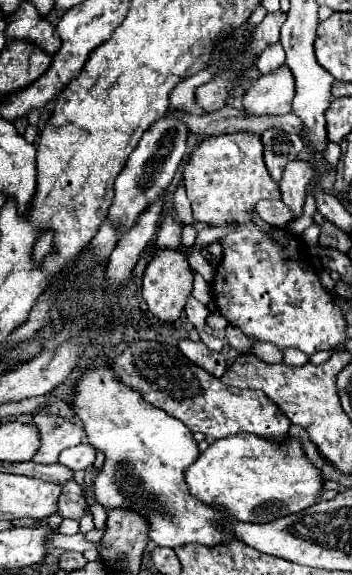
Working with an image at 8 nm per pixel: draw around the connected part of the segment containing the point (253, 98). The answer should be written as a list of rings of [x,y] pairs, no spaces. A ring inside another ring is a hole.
[[[286,65],[262,75],[244,95],[242,105],[248,115],[284,115],[292,111],[294,81]]]

